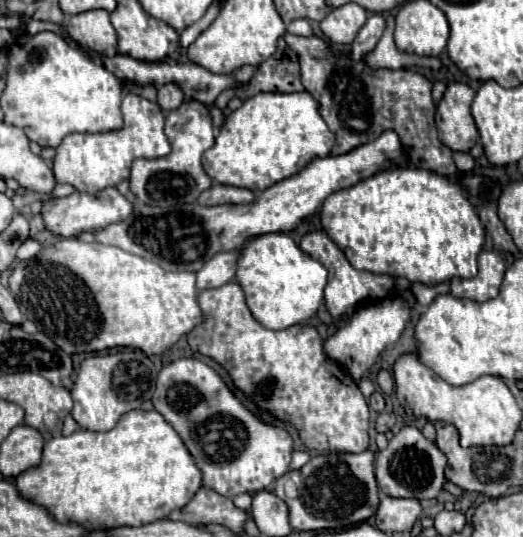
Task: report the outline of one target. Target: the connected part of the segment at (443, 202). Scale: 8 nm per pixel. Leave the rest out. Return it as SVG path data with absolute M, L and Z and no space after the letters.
M397 167L391 171L381 171L349 189L333 193L323 203L321 223L355 269L405 277L411 283L419 281L425 285L439 285L451 281L453 277L475 277L477 257L485 247L483 223L479 221L477 211L467 199L463 187L445 175L427 169Z

